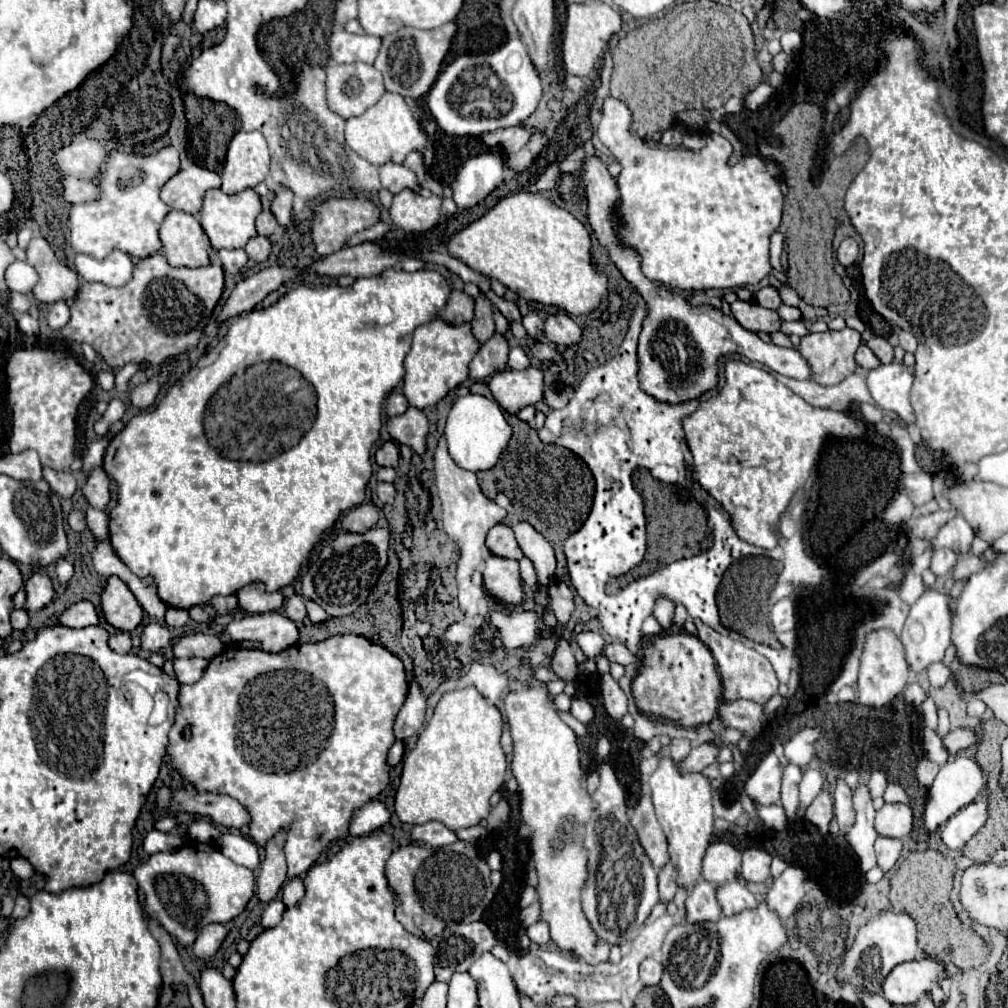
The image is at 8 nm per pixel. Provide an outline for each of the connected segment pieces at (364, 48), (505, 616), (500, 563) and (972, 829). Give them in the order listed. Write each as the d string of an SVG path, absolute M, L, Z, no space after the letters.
M342 28L334 30L328 38L330 58L334 62L366 62L374 64L376 52L380 48L380 38L376 36L356 36Z
M492 610L484 622L498 630L498 636L508 650L530 648L536 642L540 616L536 612L498 612Z
M488 554L482 574L484 574L486 590L498 602L510 604L510 606L518 606L522 602L524 588L520 584L520 572L518 572L516 560Z
M978 800L968 804L968 808L960 808L960 812L956 812L942 830L944 846L950 852L964 848L964 844L984 826L986 816L988 816L986 800Z

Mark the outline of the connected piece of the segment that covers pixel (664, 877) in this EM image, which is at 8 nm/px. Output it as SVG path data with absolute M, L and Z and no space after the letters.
M668 862L660 874L658 874L658 888L660 888L660 900L670 902L674 898L674 892L678 888L676 884L676 868L672 862Z

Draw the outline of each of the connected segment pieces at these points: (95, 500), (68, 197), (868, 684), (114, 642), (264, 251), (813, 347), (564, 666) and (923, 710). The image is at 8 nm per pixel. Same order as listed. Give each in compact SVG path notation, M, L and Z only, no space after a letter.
M102 468L92 470L92 474L86 480L84 486L84 496L88 500L90 506L98 508L98 510L106 510L108 502L110 502L110 480L106 476L106 472Z
M62 174L62 198L70 204L80 204L96 198L96 184L70 174Z
M888 630L872 632L864 644L860 678L858 678L858 702L870 708L882 708L904 690L906 678L908 678L908 662L900 640Z
M116 632L116 634L112 634L108 644L118 654L128 654L132 650L132 640L130 640L130 634L128 632Z
M254 236L254 238L248 240L248 244L246 244L244 250L246 250L246 254L248 254L252 260L262 262L262 260L268 258L268 254L270 254L270 250L272 250L272 244L270 244L270 240L264 238L264 236Z
M846 326L840 332L828 330L822 334L806 334L796 350L812 364L814 382L834 386L854 372L854 354L860 344L860 332Z
M558 638L556 644L558 648L556 654L552 656L552 668L564 682L570 682L578 674L578 662L574 660L574 654L570 652L570 646L564 638Z
M928 696L928 698L924 700L924 704L920 706L920 714L922 714L924 724L936 732L936 730L938 730L938 716L936 716L936 704L934 704L932 696Z

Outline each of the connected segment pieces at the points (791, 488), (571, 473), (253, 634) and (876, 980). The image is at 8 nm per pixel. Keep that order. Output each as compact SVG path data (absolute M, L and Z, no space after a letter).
M726 360L724 386L712 398L700 402L696 412L682 418L682 428L686 446L694 460L694 480L726 510L734 532L748 544L760 548L776 546L774 520L786 512L792 496L812 474L824 438L830 434L838 438L864 434L864 428L858 426L858 422L848 414L836 410L816 410L762 368L748 366L740 360Z
M506 411L503 413L508 424L512 424L514 434L508 448L504 450L504 456L500 456L500 464L496 464L496 468L488 472L478 474L480 486L484 488L484 494L492 500L496 496L496 490L504 492L510 498L518 518L532 522L532 526L540 534L544 534L544 538L552 544L558 558L556 578L570 586L562 546L566 538L574 534L580 528L580 524L584 524L584 520L588 518L594 500L594 476L590 470L586 470L586 478L584 478L584 466L582 462L578 466L578 456L574 452L562 446L544 444L538 438L536 430L532 430L526 422L522 422L514 414Z
M280 612L252 614L232 620L226 632L234 642L262 642L266 652L282 652L298 642L298 628Z
M882 910L876 918L872 918L856 936L852 948L846 954L844 970L838 972L840 982L850 982L856 990L868 988L872 992L880 990L880 984L888 972L902 962L916 960L920 954L916 944L916 922L910 914L896 914L892 910Z

